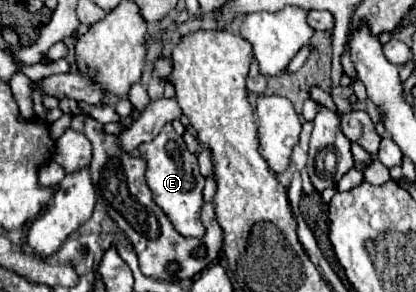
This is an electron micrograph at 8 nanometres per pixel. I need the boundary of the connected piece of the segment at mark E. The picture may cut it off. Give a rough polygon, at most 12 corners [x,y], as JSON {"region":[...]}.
{"region":[[166,123],[138,151],[152,199],[184,237],[202,237],[204,177]]}

